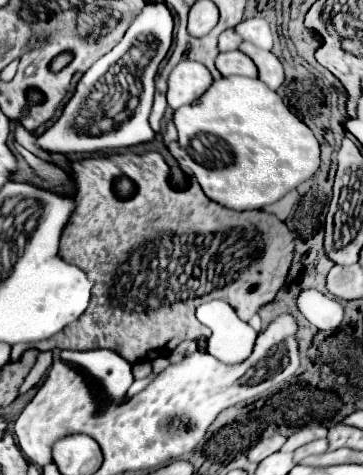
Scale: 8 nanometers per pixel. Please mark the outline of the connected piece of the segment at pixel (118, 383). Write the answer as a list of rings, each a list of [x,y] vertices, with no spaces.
[[[63,350],[61,360],[73,366],[81,366],[93,378],[97,378],[111,402],[121,402],[129,386],[133,384],[131,364],[113,350],[89,350],[89,352]]]

